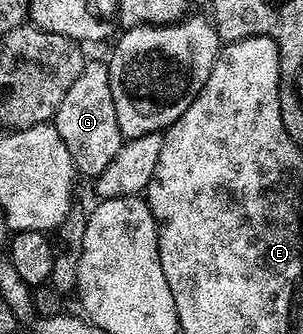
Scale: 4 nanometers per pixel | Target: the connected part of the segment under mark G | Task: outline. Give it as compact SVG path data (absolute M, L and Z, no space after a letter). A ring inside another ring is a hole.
M86 62L85 68L81 70L81 76L77 78L75 85L71 85L67 97L59 105L55 126L59 137L63 137L71 153L73 166L82 176L100 177L107 169L107 165L115 161L123 136L119 129L119 117L115 117L115 101L111 93L109 68L104 62Z

